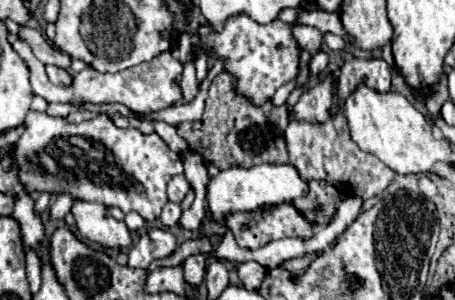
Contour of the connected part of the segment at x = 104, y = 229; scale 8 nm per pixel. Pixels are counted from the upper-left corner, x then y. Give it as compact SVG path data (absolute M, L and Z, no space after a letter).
M74 201L70 213L76 219L80 235L88 241L96 241L112 249L124 249L132 245L128 227L122 221L116 221L104 205L90 201Z

